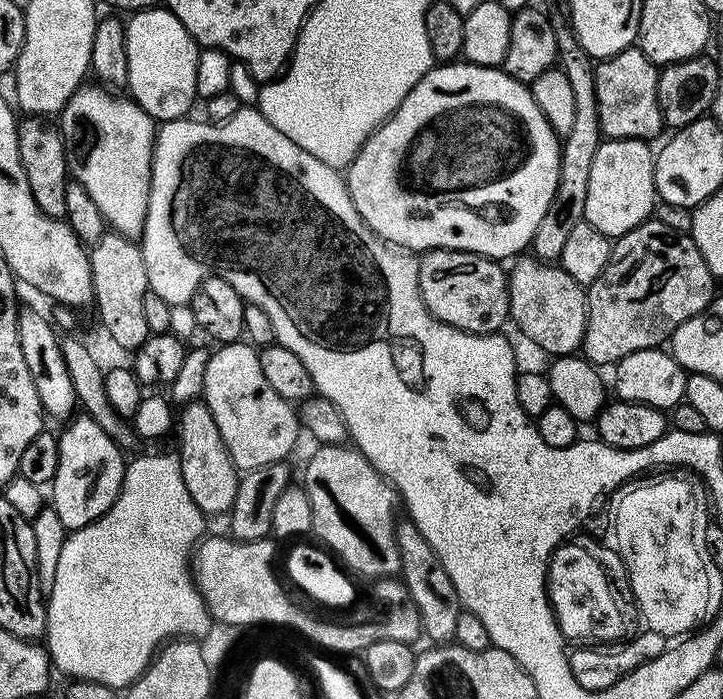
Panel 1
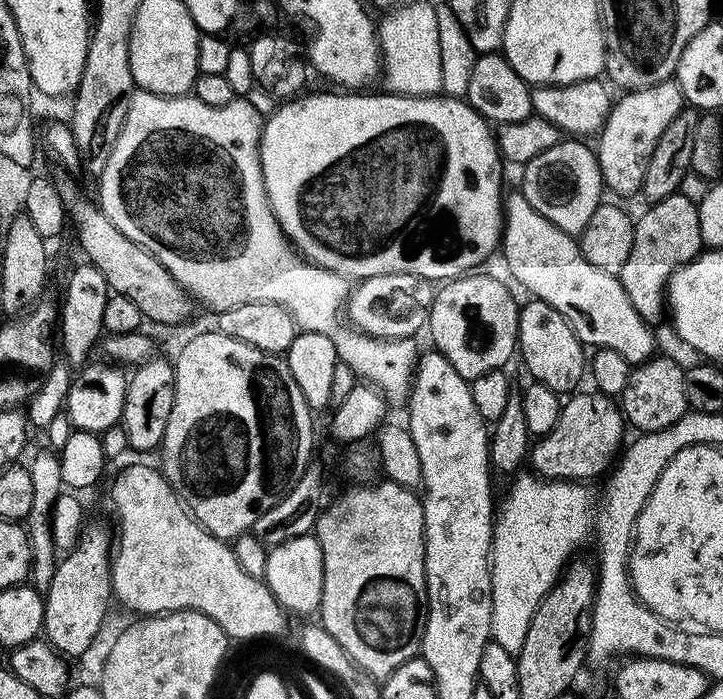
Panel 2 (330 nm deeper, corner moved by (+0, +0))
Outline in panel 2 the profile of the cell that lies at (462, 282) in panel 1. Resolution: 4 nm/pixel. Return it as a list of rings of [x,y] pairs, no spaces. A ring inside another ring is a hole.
[[[465,274],[441,283],[435,289],[432,308],[429,310],[426,332],[432,335],[431,347],[437,352],[441,352],[462,374],[466,381],[478,378],[478,374],[490,374],[490,370],[498,370],[508,366],[512,356],[517,355],[518,341],[520,338],[520,310],[521,305],[516,304],[512,297],[512,292],[500,280],[495,280],[492,276],[476,276],[480,274]]]

